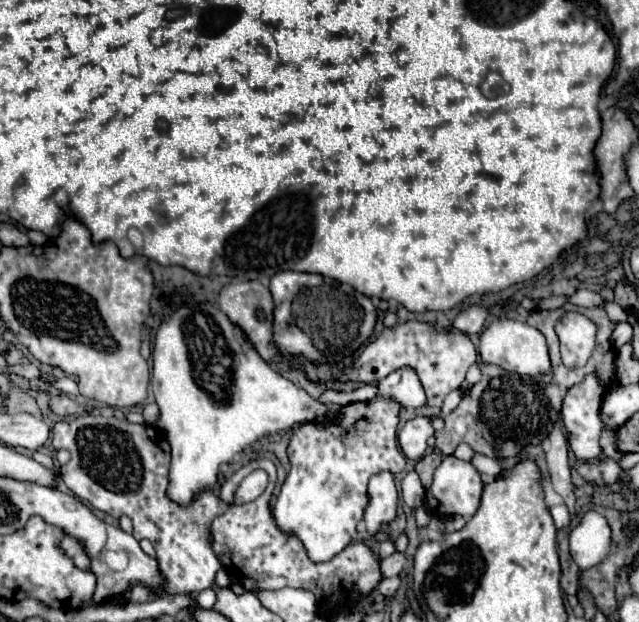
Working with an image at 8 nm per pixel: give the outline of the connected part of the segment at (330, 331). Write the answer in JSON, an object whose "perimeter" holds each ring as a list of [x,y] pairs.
{"perimeter":[[[279,271],[271,277],[269,289],[275,303],[273,341],[281,355],[305,357],[313,365],[339,365],[347,357],[353,357],[361,349],[361,345],[373,335],[377,309],[367,295],[357,293],[349,285],[315,273]]]}

